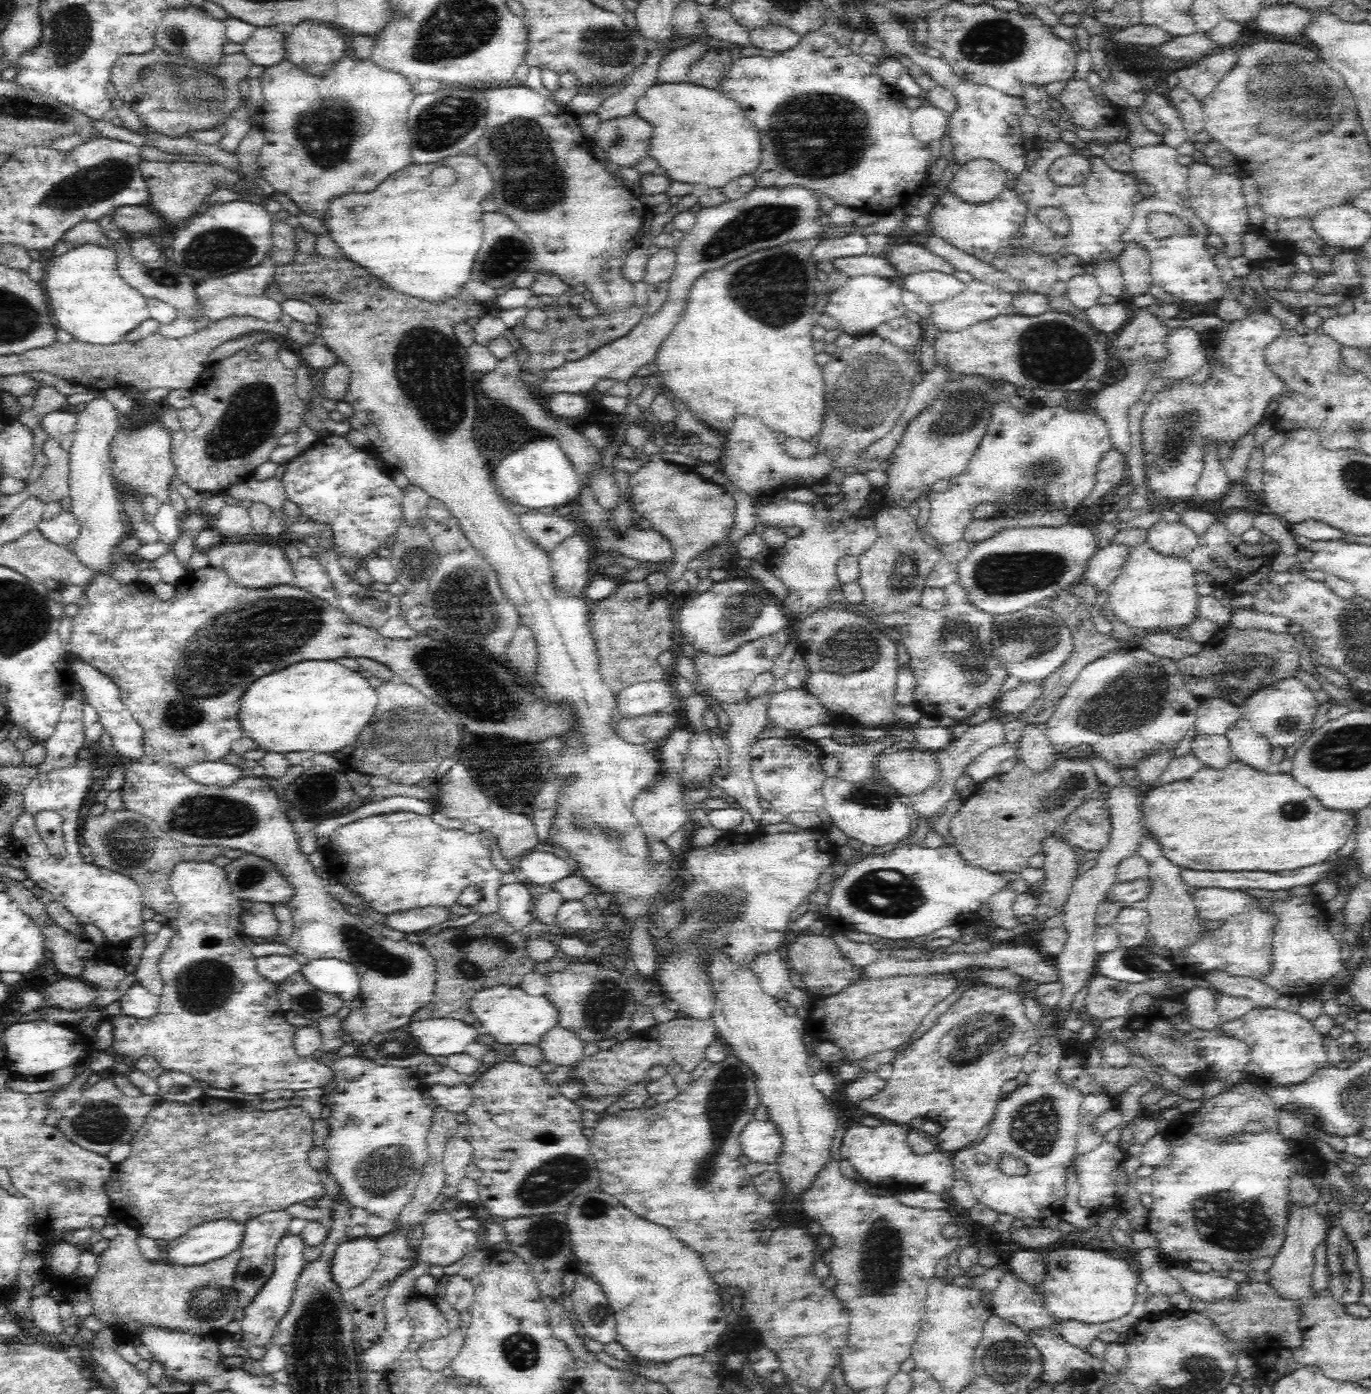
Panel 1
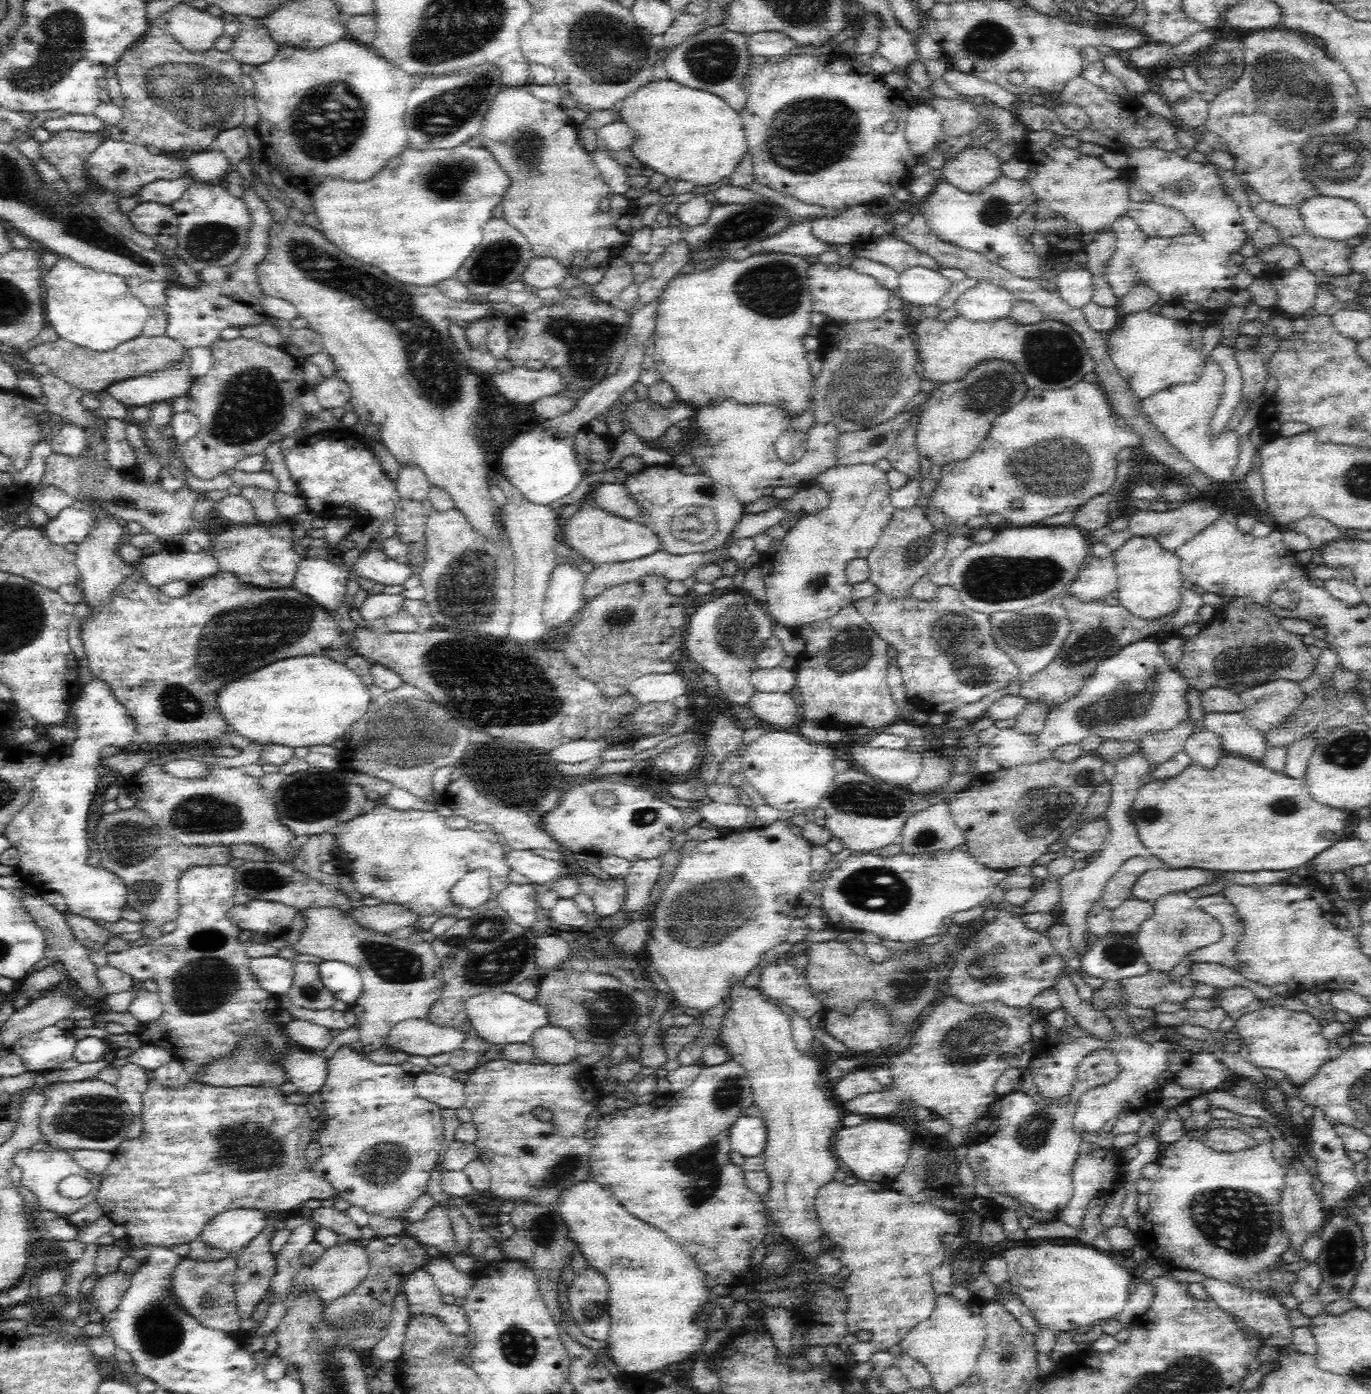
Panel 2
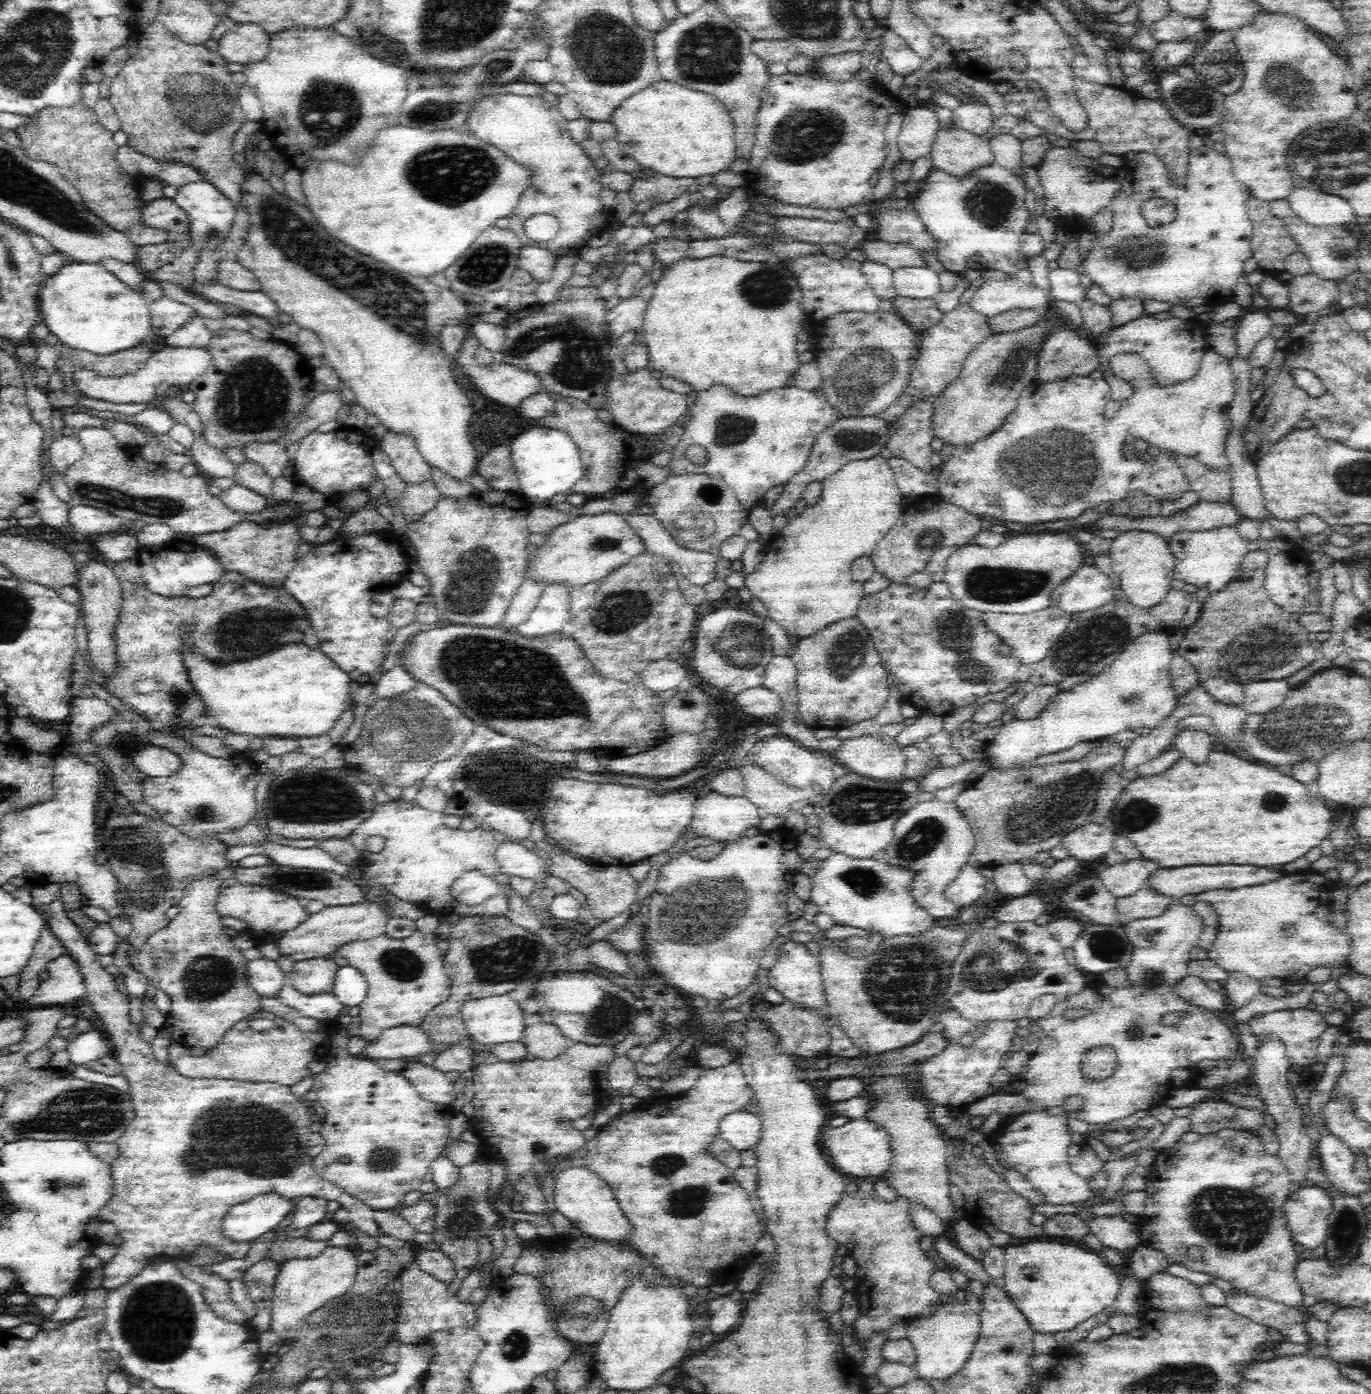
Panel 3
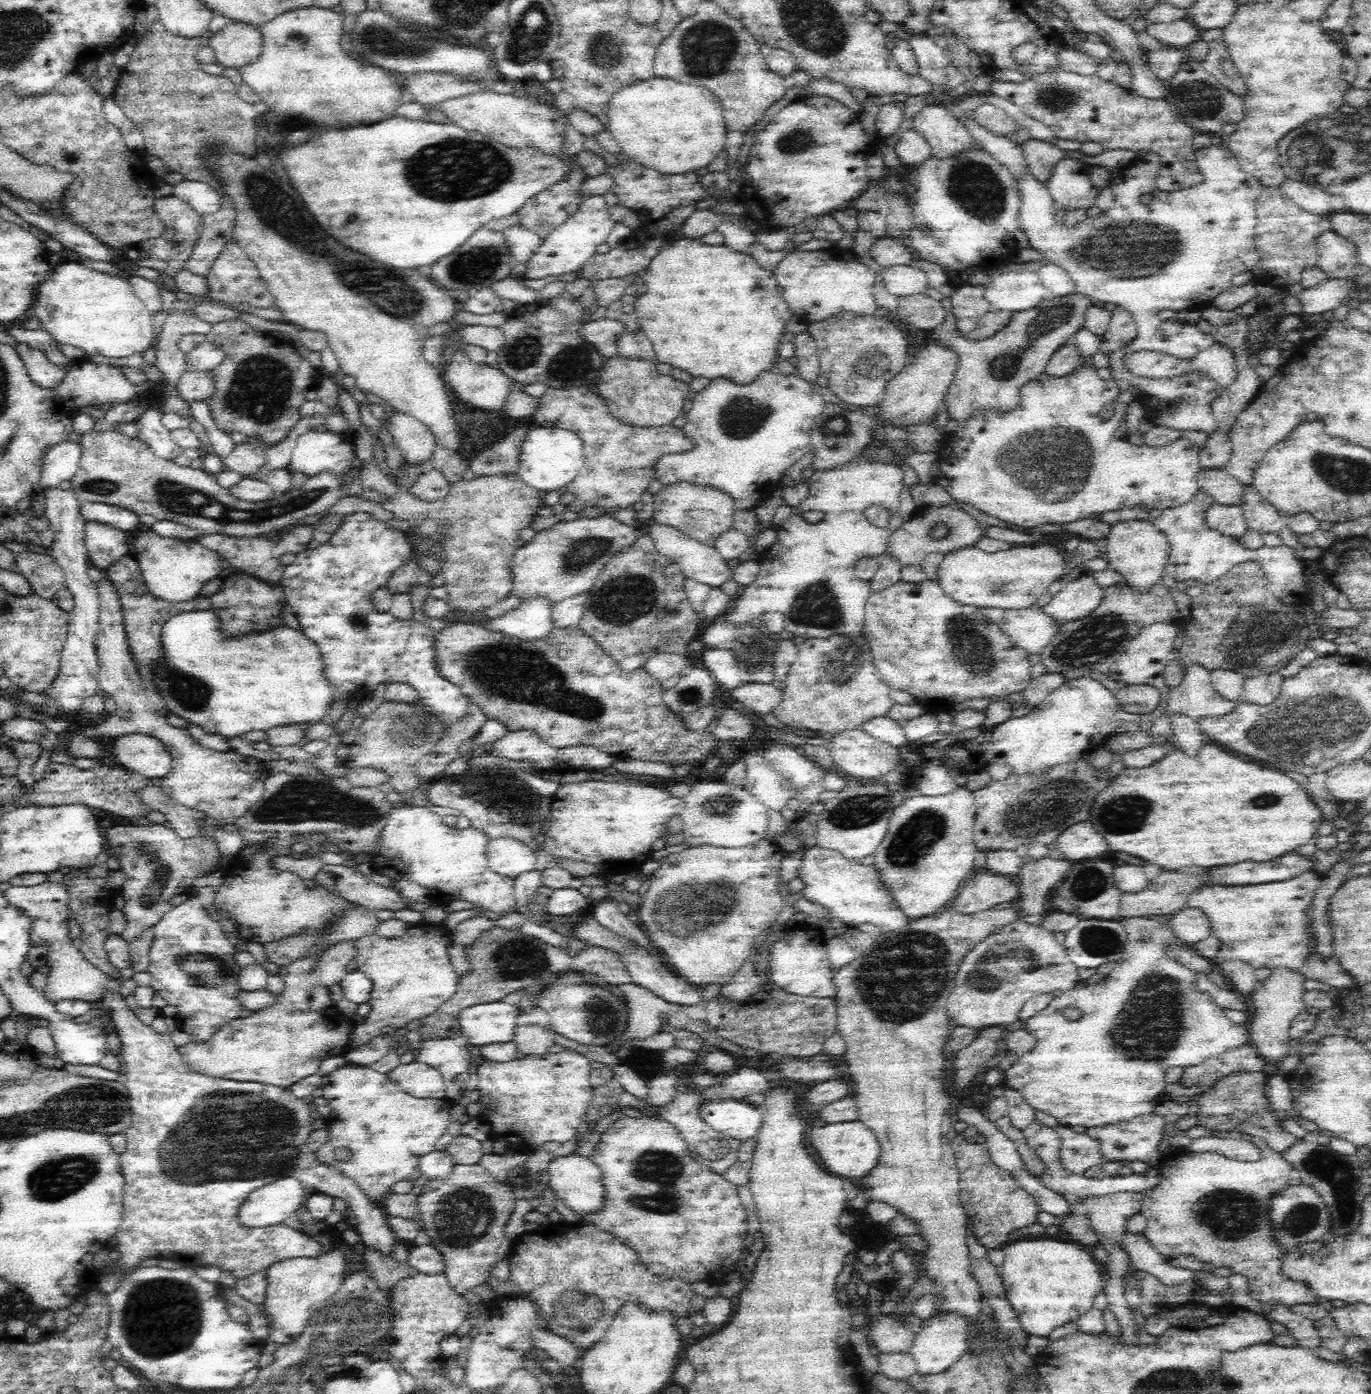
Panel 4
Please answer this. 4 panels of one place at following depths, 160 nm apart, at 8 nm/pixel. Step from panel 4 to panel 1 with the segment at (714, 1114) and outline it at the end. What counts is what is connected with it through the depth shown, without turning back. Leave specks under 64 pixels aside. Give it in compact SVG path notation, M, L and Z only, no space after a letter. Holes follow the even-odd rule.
M754 1119L742 1134L743 1154L750 1162L776 1165L784 1152L784 1139L772 1121Z

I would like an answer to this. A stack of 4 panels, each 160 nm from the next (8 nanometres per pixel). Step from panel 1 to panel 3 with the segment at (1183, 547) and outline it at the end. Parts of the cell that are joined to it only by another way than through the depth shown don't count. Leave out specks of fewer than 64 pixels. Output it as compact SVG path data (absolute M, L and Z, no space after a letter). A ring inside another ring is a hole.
M1199 500L1194 506L1186 508L1180 512L1174 512L1170 516L1147 515L1146 517L1128 517L1121 514L1105 515L1103 518L1094 522L1094 526L1098 526L1098 532L1102 530L1108 530L1108 528L1114 528L1119 531L1128 532L1129 530L1142 530L1144 532L1154 532L1158 536L1162 536L1167 543L1170 539L1181 532L1206 532L1211 528L1223 526L1223 525L1236 525L1239 520L1239 511L1230 503L1211 503Z

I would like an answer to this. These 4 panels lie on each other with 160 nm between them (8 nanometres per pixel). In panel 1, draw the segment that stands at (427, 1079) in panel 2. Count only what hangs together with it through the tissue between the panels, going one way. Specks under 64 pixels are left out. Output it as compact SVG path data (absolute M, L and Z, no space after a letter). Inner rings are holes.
M464 1084L451 1088L441 1085L425 1086L423 1090L430 1092L430 1096L436 1104L454 1114L465 1114L474 1104L474 1093L470 1090L470 1086Z

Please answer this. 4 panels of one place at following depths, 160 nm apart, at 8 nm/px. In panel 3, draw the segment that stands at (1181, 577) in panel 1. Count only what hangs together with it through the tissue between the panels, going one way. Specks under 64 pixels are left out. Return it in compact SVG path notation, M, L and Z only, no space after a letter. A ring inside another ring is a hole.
M1142 530L1121 532L1113 538L1108 555L1111 559L1112 572L1116 574L1120 588L1126 594L1125 601L1141 610L1150 610L1166 600L1170 589L1173 588L1176 561L1169 543L1162 536Z

